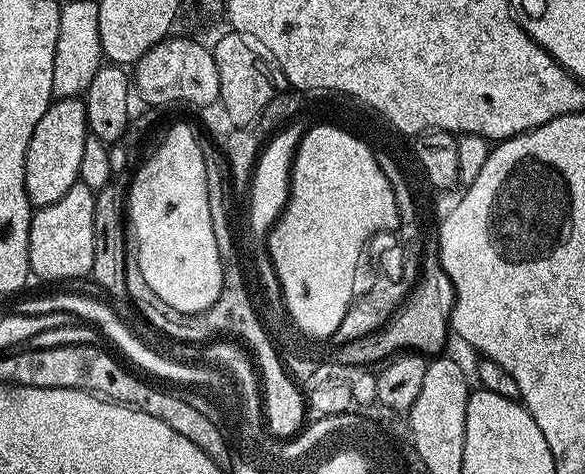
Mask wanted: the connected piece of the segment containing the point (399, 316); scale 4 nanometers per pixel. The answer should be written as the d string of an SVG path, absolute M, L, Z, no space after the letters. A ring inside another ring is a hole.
M437 248L420 257L420 272L414 288L398 304L398 309L372 335L361 339L352 339L349 343L337 346L333 350L333 360L342 365L350 365L354 371L363 367L374 367L403 351L414 355L438 355L446 345L446 336L451 336L450 316L454 310L454 284L444 271Z

